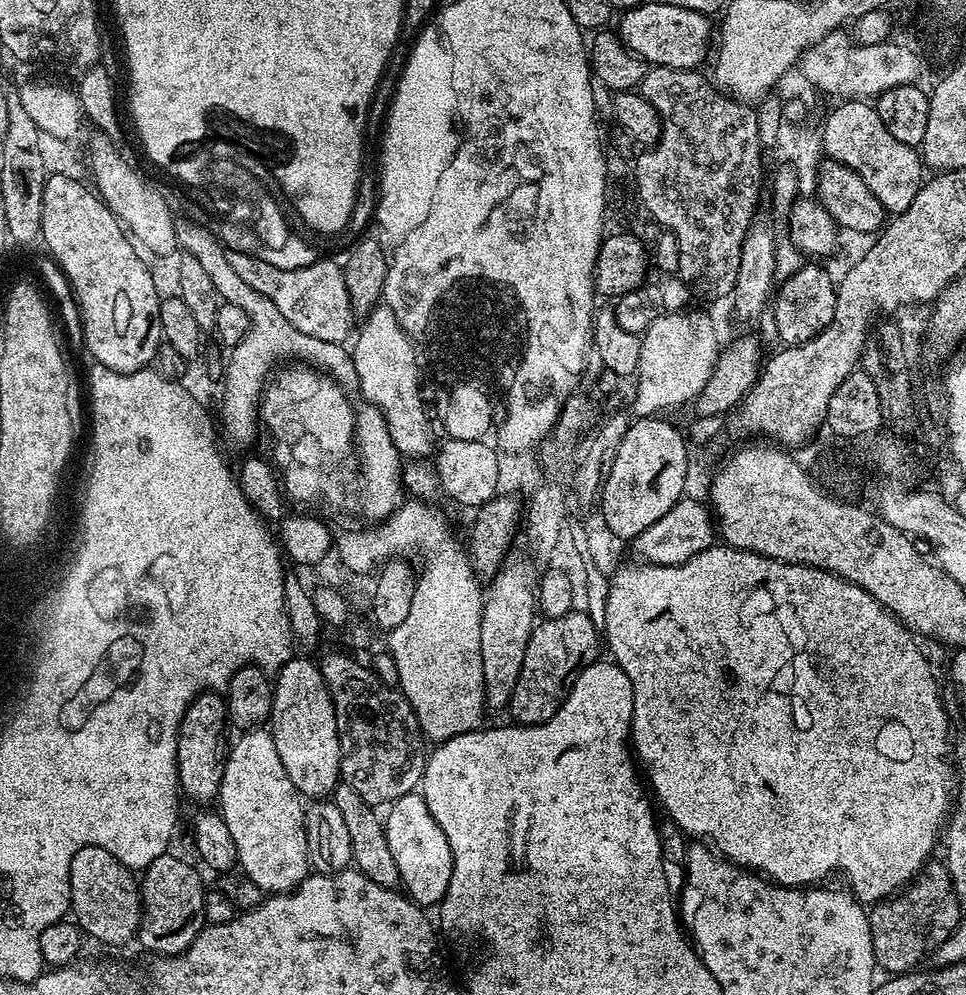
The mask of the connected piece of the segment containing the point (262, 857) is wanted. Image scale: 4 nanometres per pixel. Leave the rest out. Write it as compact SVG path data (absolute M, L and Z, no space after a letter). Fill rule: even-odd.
M254 728L237 735L224 764L218 811L234 837L236 859L244 875L265 894L291 892L310 875L308 863L305 801L290 782L271 731Z

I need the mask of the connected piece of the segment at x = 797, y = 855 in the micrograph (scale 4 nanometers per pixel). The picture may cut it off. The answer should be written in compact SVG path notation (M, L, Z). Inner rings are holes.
M713 546L713 547L710 547L710 548L708 548L708 549L706 549L706 550L705 550L705 551L704 551L704 552L700 552L700 553L698 553L698 554L697 554L697 556L696 556L696 557L692 557L692 558L690 558L690 559L689 559L689 560L688 560L688 561L687 561L687 562L686 562L686 563L684 563L684 564L680 564L680 565L654 565L654 564L650 564L650 563L645 563L645 562L640 562L640 563L637 563L637 564L638 564L638 566L637 566L637 568L635 568L635 566L634 566L634 565L632 565L632 564L628 564L628 565L627 565L627 564L628 564L628 563L625 563L625 564L624 564L624 565L623 565L623 566L620 566L620 567L618 567L618 568L616 568L616 570L615 570L615 571L614 571L614 572L613 572L613 573L612 573L612 575L611 575L611 577L610 577L610 583L612 583L612 585L610 585L610 586L609 586L609 588L608 588L608 597L606 597L606 598L605 598L605 600L604 600L604 624L603 624L603 620L602 620L602 636L603 636L603 639L604 639L604 640L605 640L605 641L606 641L606 648L607 648L607 651L608 651L608 648L609 648L609 650L610 650L610 651L612 651L612 656L611 656L611 659L612 659L612 660L613 660L613 661L614 661L614 663L616 663L616 665L618 665L618 666L619 666L619 668L621 668L621 669L622 669L622 671L624 671L624 673L625 673L625 674L626 674L626 678L630 678L630 682L631 682L631 683L632 683L632 689L633 689L633 690L634 690L634 698L633 698L633 699L632 699L632 730L631 730L631 733L630 733L630 744L631 744L631 747L632 747L632 748L633 748L633 749L634 749L634 756L635 756L635 759L636 759L636 760L637 760L637 761L639 761L639 763L640 763L640 764L641 764L641 765L643 765L643 767L644 767L644 764L645 764L645 766L646 766L646 767L648 767L648 776L647 776L647 772L646 772L646 780L647 780L647 783L648 783L648 784L649 784L649 785L650 785L650 788L651 788L651 784L650 784L650 783L652 783L652 788L653 788L653 789L652 789L652 788L651 788L651 791L652 791L652 792L653 792L653 793L654 793L654 796L655 796L655 792L654 792L654 791L656 791L656 796L657 796L657 797L656 797L656 796L655 796L655 799L656 799L656 800L657 800L657 801L658 801L658 804L659 804L659 800L658 800L658 799L660 799L660 804L661 804L661 806L662 806L662 807L664 807L664 808L665 808L665 810L666 810L666 811L668 811L668 812L665 812L665 813L666 813L666 816L667 816L667 819L670 819L670 820L673 820L673 822L674 822L674 823L676 823L676 824L677 824L677 825L678 825L678 826L679 826L679 827L680 827L680 830L681 830L681 832L683 832L683 833L684 833L684 835L685 835L685 837L688 837L688 838L691 838L691 839L692 839L692 840L693 840L693 841L696 841L696 842L704 842L704 841L707 841L707 843L708 843L708 844L709 844L709 845L711 845L711 847L712 847L712 848L713 848L713 849L715 849L715 851L716 851L716 852L717 852L717 853L719 853L719 855L721 855L721 856L723 856L723 857L724 857L724 859L726 859L726 860L730 860L730 861L732 861L732 863L734 863L734 864L739 864L739 865L740 865L740 867L741 867L741 868L746 868L746 869L749 869L749 870L751 870L751 871L753 871L753 872L755 872L755 873L757 873L757 874L763 874L763 875L764 875L764 876L765 876L765 877L767 877L767 879L769 879L769 880L771 880L771 881L773 881L773 882L775 882L775 883L778 883L778 884L783 884L783 885L784 885L784 887L785 887L785 888L803 888L803 887L805 887L805 886L812 886L812 885L815 885L815 884L816 884L816 883L817 883L817 882L824 882L824 881L827 881L827 880L824 880L824 879L826 879L826 878L827 878L827 876L828 876L828 875L830 875L830 874L831 874L831 872L836 872L836 871L840 871L840 872L841 872L841 874L842 874L842 875L844 875L844 876L845 876L845 878L846 878L846 879L848 879L848 884L849 884L849 885L848 885L848 884L847 884L847 887L848 887L848 888L849 888L849 889L850 889L850 891L851 891L851 893L852 893L852 895L853 895L853 896L855 896L855 897L856 897L856 899L857 899L857 900L859 900L859 901L860 901L860 903L861 903L861 904L863 904L863 905L865 905L865 906L875 906L875 905L877 905L877 904L879 904L879 903L880 903L880 901L881 901L881 900L886 900L886 899L889 899L889 898L891 898L891 897L893 897L893 896L895 896L895 895L896 895L896 893L897 893L897 892L899 892L899 891L901 891L901 890L903 890L903 889L905 889L905 888L907 888L907 887L908 887L908 885L909 885L909 884L911 884L911 883L912 883L912 881L913 881L913 880L915 880L915 879L916 879L916 875L917 875L917 874L918 874L918 873L920 873L920 870L921 870L921 868L923 868L923 867L924 867L924 865L925 865L925 864L927 864L927 863L929 863L929 860L930 860L930 857L931 857L931 856L928 856L928 855L930 855L930 854L931 854L931 852L932 852L932 851L934 851L934 850L935 850L935 848L936 848L936 839L938 839L938 840L940 840L940 839L941 839L941 836L942 836L942 829L943 829L943 828L944 828L944 827L945 827L945 824L946 824L946 821L947 821L947 820L948 820L948 819L949 819L949 816L950 816L950 794L949 794L949 798L948 798L948 764L949 764L949 765L950 765L950 731L949 731L949 732L948 732L948 716L947 716L947 714L946 714L946 713L944 713L944 704L943 704L943 702L942 702L942 701L940 701L940 692L939 692L939 690L938 690L938 689L936 689L936 676L935 676L935 674L934 674L934 673L932 673L932 668L931 668L931 666L930 666L930 665L928 665L928 660L927 660L927 658L926 658L926 657L924 657L924 652L923 652L923 650L922 650L922 649L920 649L920 648L919 648L919 646L918 646L918 645L916 645L916 643L918 643L918 640L917 640L917 637L916 637L916 636L915 636L915 635L913 635L913 633L911 633L911 632L909 632L909 631L908 631L908 627L907 627L907 626L906 626L906 625L905 625L905 624L903 624L903 623L902 623L902 622L901 622L901 621L900 621L900 619L899 619L899 618L898 618L898 617L897 617L897 616L893 616L893 615L892 615L892 613L891 613L891 612L887 612L887 610L885 610L885 609L884 609L884 608L883 608L883 606L882 606L882 605L881 605L881 604L879 604L879 602L878 602L878 601L877 601L877 600L876 600L876 599L875 599L875 598L873 598L873 596L871 596L871 595L870 595L870 594L866 594L866 590L862 590L862 589L861 589L861 588L859 588L859 587L858 587L858 586L854 586L854 585L853 585L853 584L851 584L851 582L850 582L850 581L848 581L848 580L844 580L844 579L843 579L843 578L842 578L842 577L841 577L841 576L836 576L836 575L835 575L835 574L833 574L833 573L832 573L832 572L823 572L823 570L821 570L821 569L820 569L820 568L809 568L809 567L808 567L808 565L806 565L806 564L787 564L787 563L786 563L786 562L785 562L785 560L772 560L772 559L771 559L771 558L769 558L769 557L768 557L768 556L759 556L759 555L758 555L758 554L757 554L757 552L746 552L746 551L744 551L744 549L743 549L743 548L730 548L730 547L727 547L727 546Z

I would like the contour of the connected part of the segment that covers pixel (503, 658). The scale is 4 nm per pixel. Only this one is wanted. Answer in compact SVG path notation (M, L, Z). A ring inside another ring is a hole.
M509 551L503 566L491 577L489 584L492 585L488 592L486 588L484 609L480 615L484 702L496 712L503 708L505 711L511 705L518 674L522 674L522 658L526 658L526 646L538 620L538 571L522 553L516 551Z

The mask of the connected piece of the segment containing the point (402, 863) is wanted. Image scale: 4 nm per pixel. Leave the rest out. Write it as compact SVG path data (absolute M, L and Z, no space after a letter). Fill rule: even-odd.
M419 791L407 792L402 798L392 801L387 812L386 819L383 821L384 833L386 842L390 846L390 854L394 856L394 863L398 866L403 891L413 904L439 905L450 886L452 873L450 842L446 842L446 834L442 834L442 826L434 822L434 814L430 814L424 797Z

